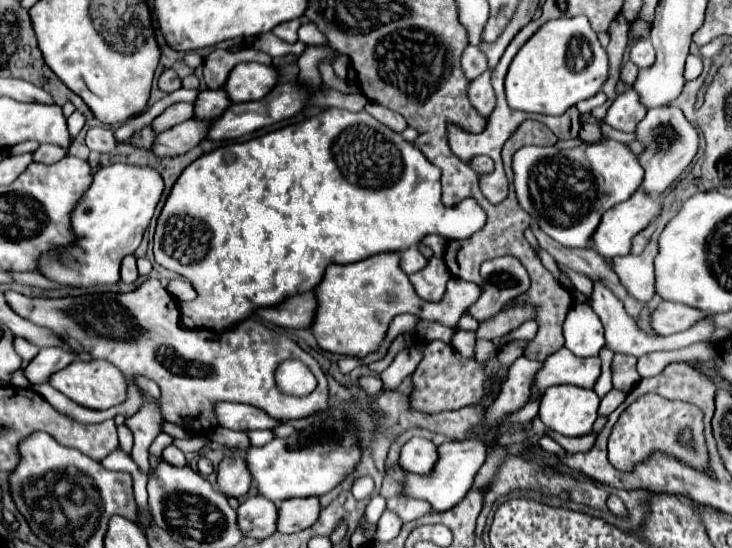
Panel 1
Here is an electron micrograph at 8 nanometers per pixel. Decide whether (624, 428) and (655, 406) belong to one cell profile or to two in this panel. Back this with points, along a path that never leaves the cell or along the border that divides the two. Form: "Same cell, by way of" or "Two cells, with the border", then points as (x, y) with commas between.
Same cell, by way of (639, 414)

